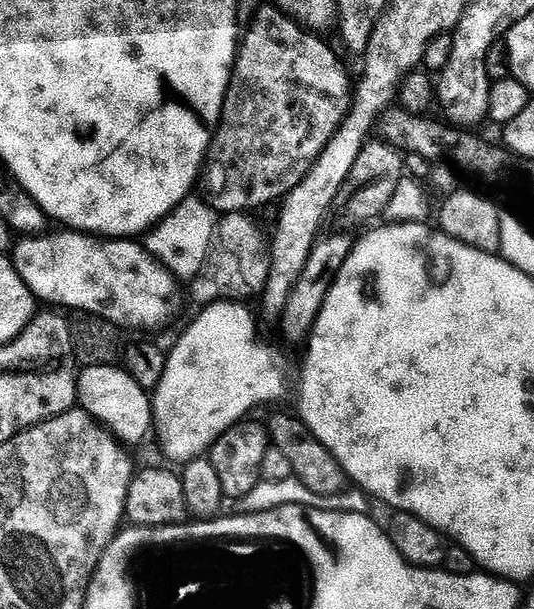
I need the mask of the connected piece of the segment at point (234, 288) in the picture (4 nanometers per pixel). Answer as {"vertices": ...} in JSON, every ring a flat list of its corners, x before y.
{"vertices":[[227,213,218,220,217,229,213,232,213,242,209,244,209,254,205,257,203,267,192,278,193,301,197,307,213,305,216,301,232,301,234,303,248,302,248,297,260,298,265,292,265,284,269,278,269,263,271,249,267,237,261,234,261,229,252,221,252,216,240,213]]}

